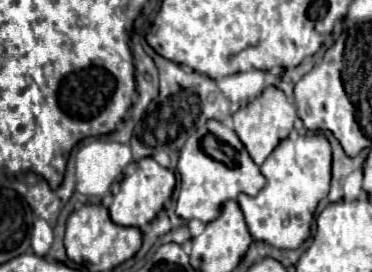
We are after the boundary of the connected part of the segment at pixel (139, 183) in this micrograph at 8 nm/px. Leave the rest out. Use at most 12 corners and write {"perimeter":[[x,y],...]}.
{"perimeter":[[152,157],[124,177],[108,209],[124,227],[150,223],[170,199],[174,173]]}

